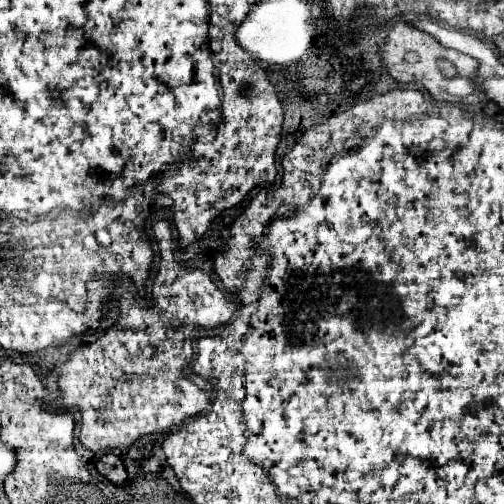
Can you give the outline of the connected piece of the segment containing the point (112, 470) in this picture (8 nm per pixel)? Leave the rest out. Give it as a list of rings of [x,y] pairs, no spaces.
[[[109,453],[97,460],[97,472],[117,486],[126,484],[127,471],[120,457]]]

